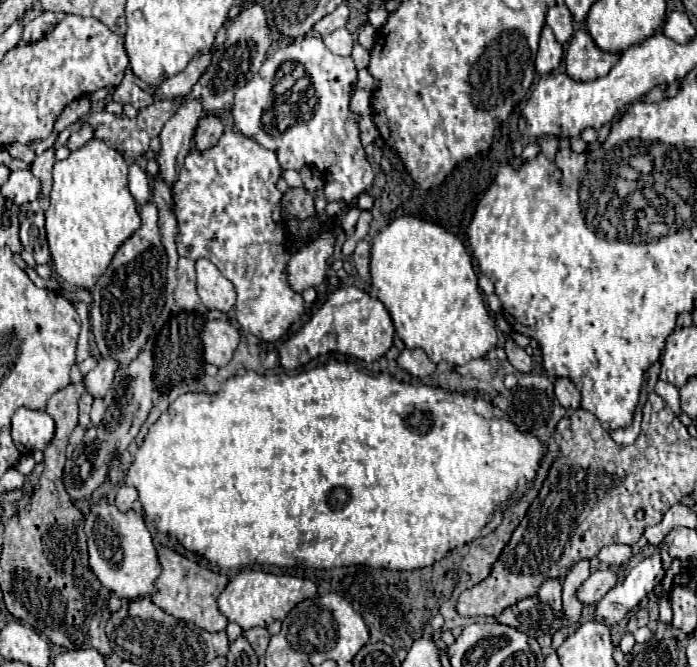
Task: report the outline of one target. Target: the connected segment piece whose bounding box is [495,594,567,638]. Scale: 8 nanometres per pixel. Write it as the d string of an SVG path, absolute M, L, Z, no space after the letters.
M529 596L519 600L517 604L505 608L497 618L499 624L511 626L531 638L539 638L539 636L553 636L557 630L561 630L563 626L567 626L567 618L565 614L557 614L551 604L541 602L541 598Z

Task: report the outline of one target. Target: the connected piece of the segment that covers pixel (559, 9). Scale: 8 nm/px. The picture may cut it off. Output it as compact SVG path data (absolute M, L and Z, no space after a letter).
M553 6L547 12L547 26L553 30L559 44L567 44L573 36L573 18L567 6Z

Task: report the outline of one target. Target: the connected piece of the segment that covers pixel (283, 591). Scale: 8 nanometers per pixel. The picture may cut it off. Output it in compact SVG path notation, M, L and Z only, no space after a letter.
M241 570L229 580L225 590L219 594L217 606L227 620L237 622L243 630L249 630L255 626L265 628L275 620L283 620L297 602L301 602L303 598L313 598L315 594L317 586L307 578L277 576L263 570Z

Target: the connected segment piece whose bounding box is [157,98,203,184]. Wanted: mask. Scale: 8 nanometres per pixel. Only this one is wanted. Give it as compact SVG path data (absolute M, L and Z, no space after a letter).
M191 98L179 106L175 116L163 126L159 134L161 140L161 152L157 156L159 174L163 174L163 178L167 178L169 184L175 182L179 166L183 164L185 156L193 146L195 128L201 116L203 116L201 100Z

